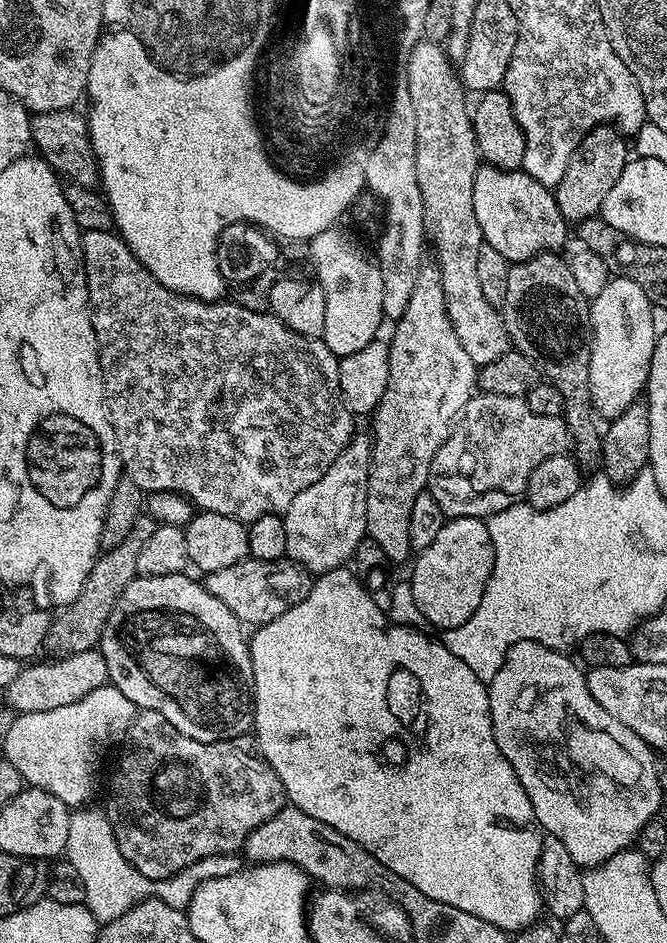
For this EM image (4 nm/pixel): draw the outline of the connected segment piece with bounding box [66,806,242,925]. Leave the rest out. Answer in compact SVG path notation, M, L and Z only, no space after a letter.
M84 806L73 811L70 815L70 834L66 838L67 863L78 870L78 878L82 878L82 886L86 890L84 904L92 911L94 918L101 925L110 923L114 918L120 918L126 910L130 910L139 900L151 900L153 898L166 902L166 906L187 909L194 890L202 882L210 878L218 878L226 874L234 874L241 866L239 855L214 854L203 856L198 862L178 870L165 880L151 880L146 878L126 858L122 858L122 850L118 850L118 842L114 838L112 823L107 815L93 806Z

